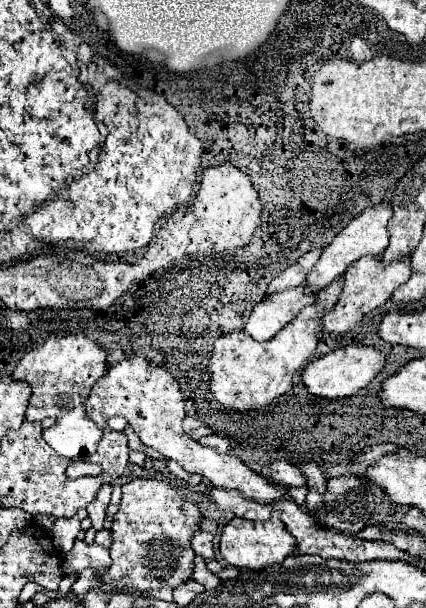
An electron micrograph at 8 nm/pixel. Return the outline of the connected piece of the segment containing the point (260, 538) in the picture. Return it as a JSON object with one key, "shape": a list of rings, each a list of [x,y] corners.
{"shape":[[[274,512],[270,520],[266,522],[252,522],[244,518],[232,518],[220,538],[220,554],[226,560],[226,564],[236,568],[248,568],[248,570],[260,570],[268,568],[272,564],[280,564],[280,560],[292,556],[298,552],[296,540],[292,540],[290,532],[284,528],[284,522],[280,520],[280,512]]]}

